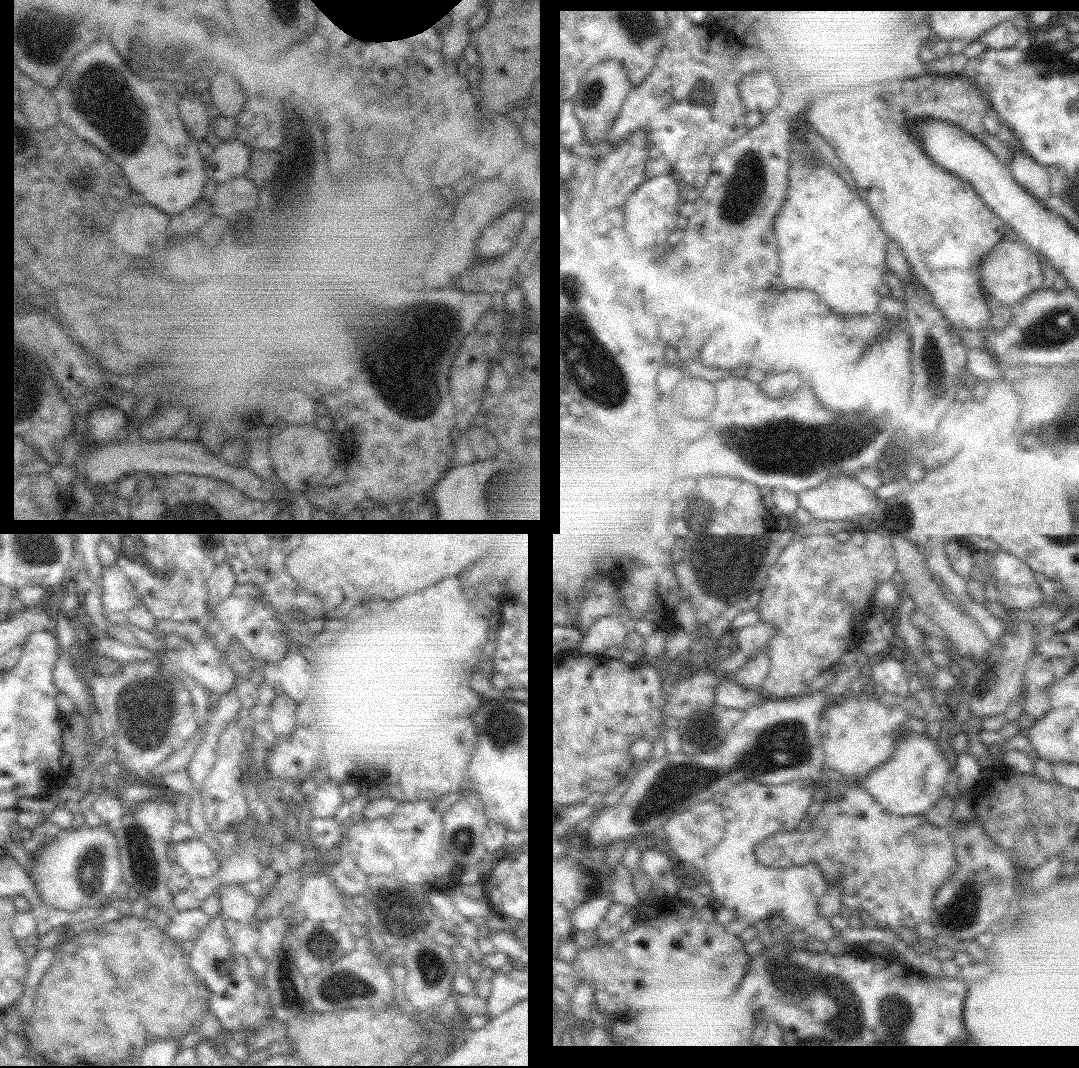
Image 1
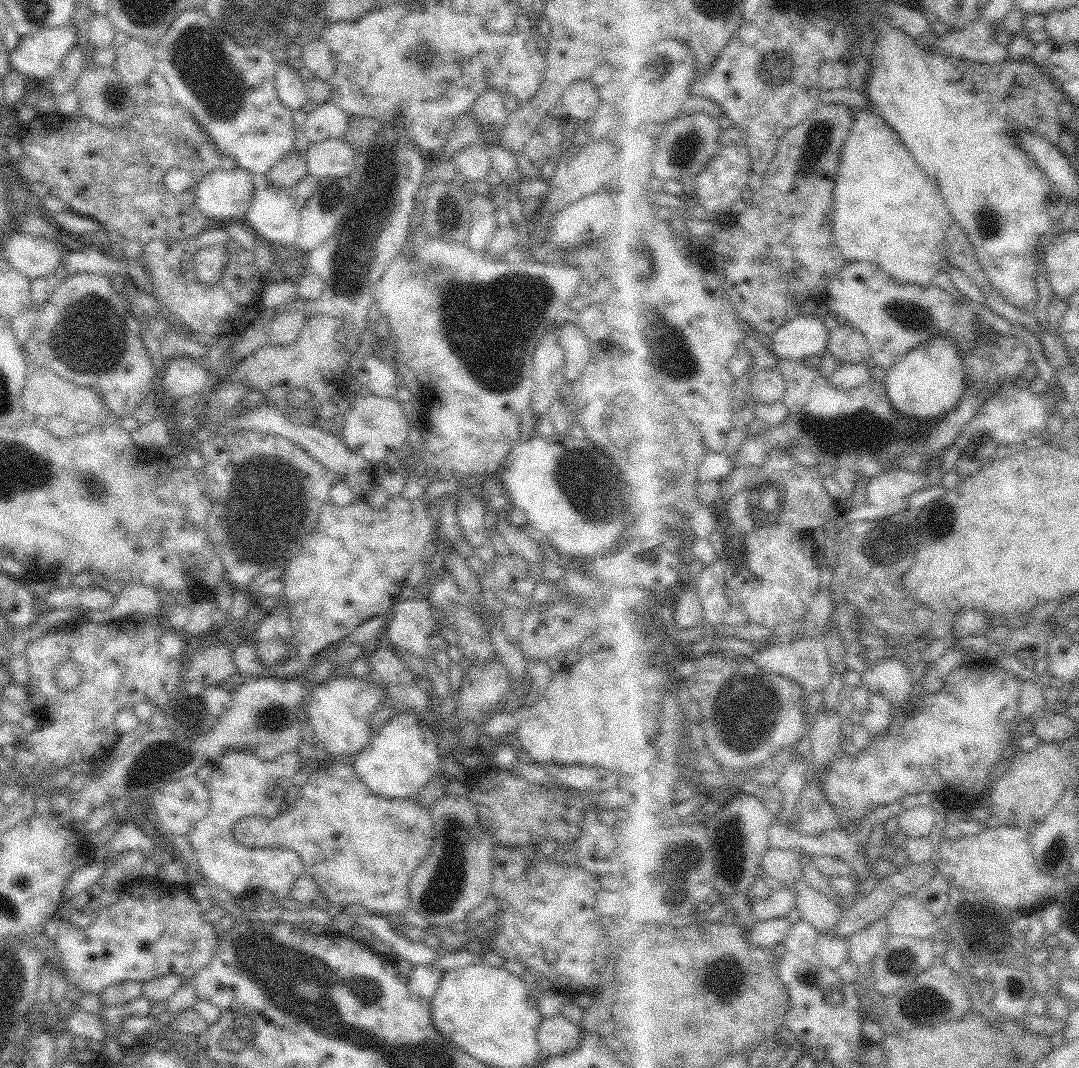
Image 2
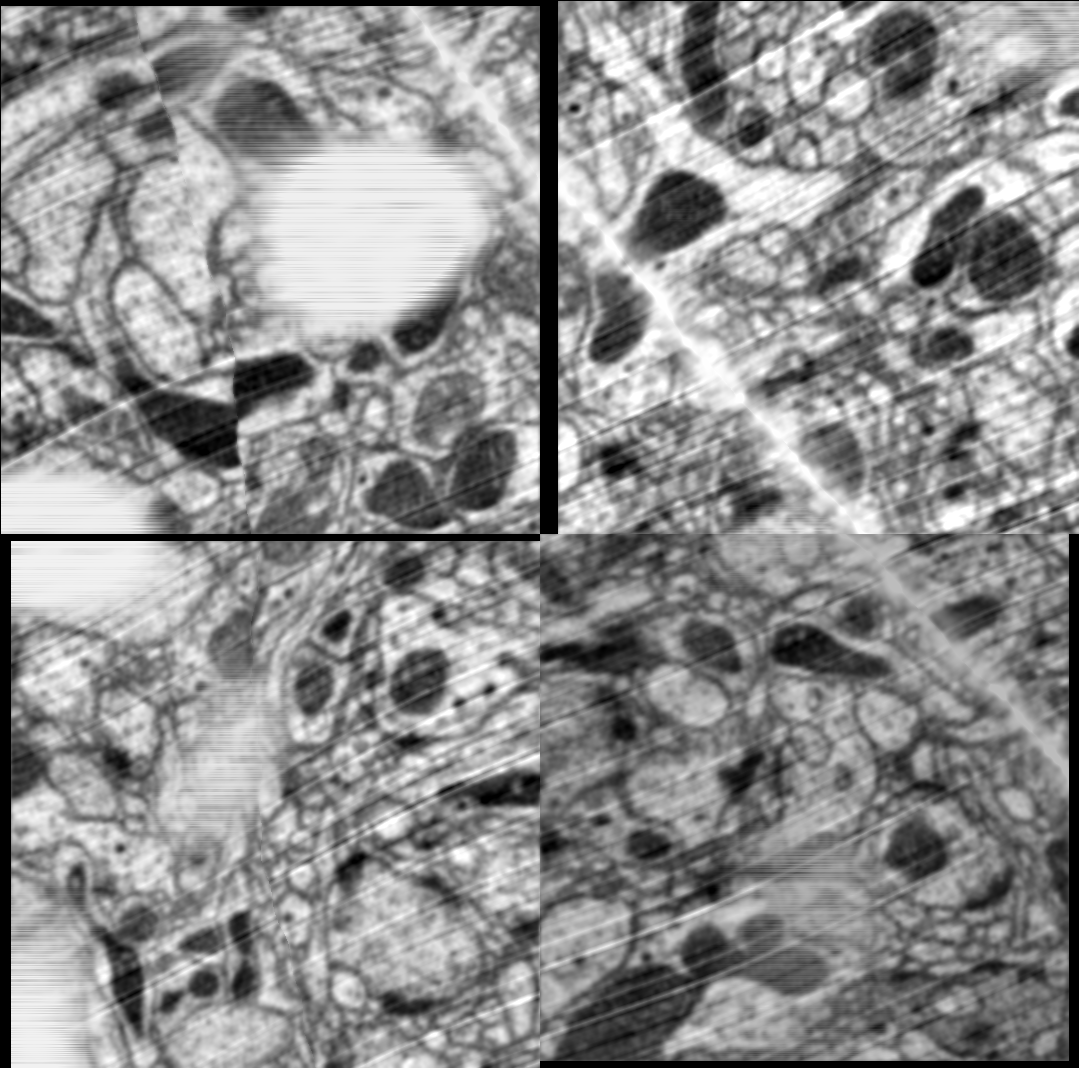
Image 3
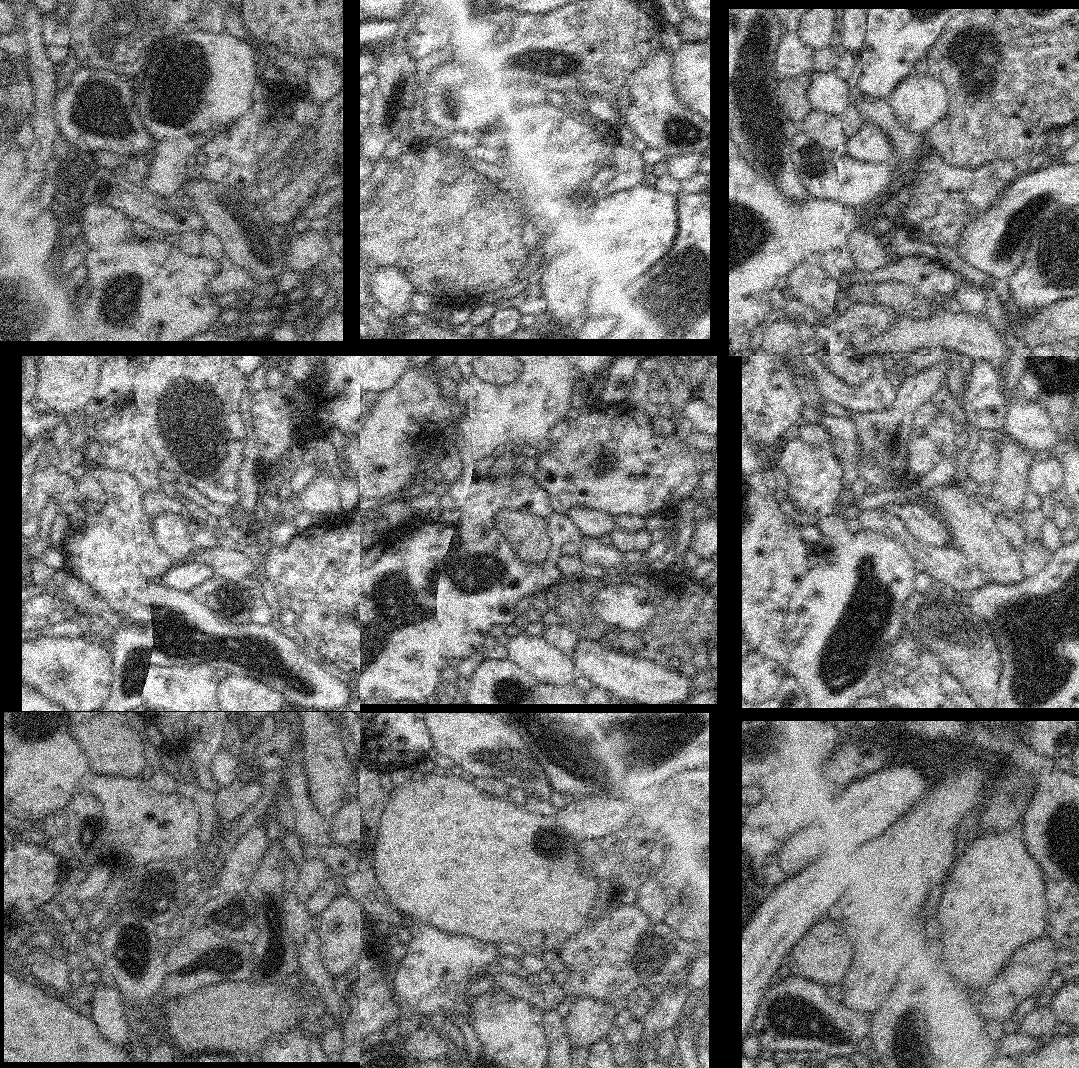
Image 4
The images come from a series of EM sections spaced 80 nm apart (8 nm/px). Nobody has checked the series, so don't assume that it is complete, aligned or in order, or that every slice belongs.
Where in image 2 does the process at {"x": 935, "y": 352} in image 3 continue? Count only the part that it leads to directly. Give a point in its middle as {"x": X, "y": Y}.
{"x": 47, "y": 396}

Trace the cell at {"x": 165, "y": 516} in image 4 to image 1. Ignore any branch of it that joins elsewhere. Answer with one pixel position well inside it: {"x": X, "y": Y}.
{"x": 751, "y": 675}

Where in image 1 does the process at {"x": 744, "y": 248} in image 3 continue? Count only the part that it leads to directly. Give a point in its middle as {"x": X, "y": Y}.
{"x": 222, "y": 409}

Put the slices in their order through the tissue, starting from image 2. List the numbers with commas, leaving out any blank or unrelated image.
2, 1, 4, 3

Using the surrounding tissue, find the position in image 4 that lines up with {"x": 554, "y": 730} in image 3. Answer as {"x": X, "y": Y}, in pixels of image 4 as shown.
{"x": 612, "y": 25}

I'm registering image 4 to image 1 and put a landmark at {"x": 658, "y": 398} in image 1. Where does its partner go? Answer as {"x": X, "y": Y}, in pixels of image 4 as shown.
{"x": 794, "y": 679}

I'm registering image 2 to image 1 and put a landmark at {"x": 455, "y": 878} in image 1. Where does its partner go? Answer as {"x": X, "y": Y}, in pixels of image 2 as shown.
{"x": 1044, "y": 901}

